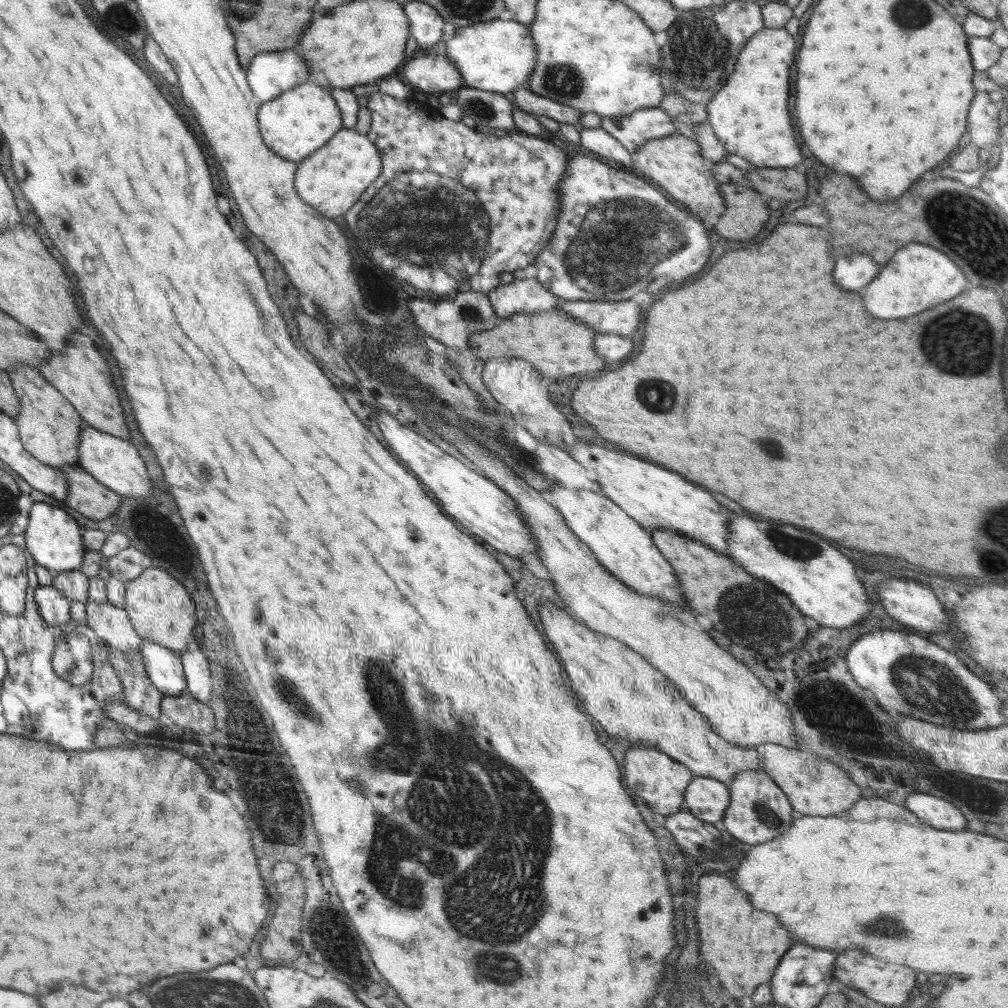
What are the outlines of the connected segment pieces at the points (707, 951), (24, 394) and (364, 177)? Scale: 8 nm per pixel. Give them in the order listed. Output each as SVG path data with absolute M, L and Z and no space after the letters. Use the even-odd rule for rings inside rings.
M716 872L696 878L698 884L698 930L700 930L700 952L704 960L716 970L722 986L736 998L742 998L742 990L750 996L760 984L768 982L780 958L790 948L788 932L776 920L776 916L768 912L758 912L750 906L748 894L739 889L726 876ZM746 980L746 988L744 988Z
M21 364L9 370L8 374L21 402L21 410L15 421L19 425L24 448L44 464L57 467L59 470L65 464L78 464L81 430L86 422L71 401L36 368Z
M343 127L322 148L298 163L294 186L298 197L310 207L322 212L326 218L346 214L360 200L362 192L380 176L382 161L378 148L353 129Z

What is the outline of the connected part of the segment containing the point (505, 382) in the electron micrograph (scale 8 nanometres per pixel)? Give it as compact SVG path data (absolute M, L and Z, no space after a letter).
M521 358L489 359L484 364L482 378L488 392L508 408L515 422L526 428L538 441L548 442L566 453L575 445L578 438L574 436L568 419L556 408L552 398L548 398L550 392L546 386L542 386L542 380L548 379L533 364Z

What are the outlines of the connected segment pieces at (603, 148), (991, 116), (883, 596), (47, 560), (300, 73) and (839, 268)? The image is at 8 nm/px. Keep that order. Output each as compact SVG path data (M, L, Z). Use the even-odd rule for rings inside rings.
M584 128L580 131L580 144L584 148L592 151L594 154L599 154L601 159L608 158L612 162L622 164L624 167L630 168L632 159L630 151L626 150L617 138L610 134L606 134L602 128Z
M978 92L968 112L970 143L980 148L994 150L994 141L1000 132L999 114L1000 104L992 103L988 93Z
M884 580L878 588L880 602L892 618L908 624L919 633L944 632L948 628L948 614L926 586L908 580Z
M35 502L29 513L29 523L25 530L25 547L36 563L50 572L75 571L80 569L84 546L80 538L80 526L66 511L45 502Z
M292 47L257 54L248 66L246 77L252 95L262 104L308 82L310 71L301 54Z
M862 253L840 258L834 268L834 282L844 290L860 290L878 274L878 264Z

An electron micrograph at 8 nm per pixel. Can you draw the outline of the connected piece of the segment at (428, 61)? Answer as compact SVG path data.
M445 51L420 52L402 66L405 83L426 95L453 93L466 87Z

